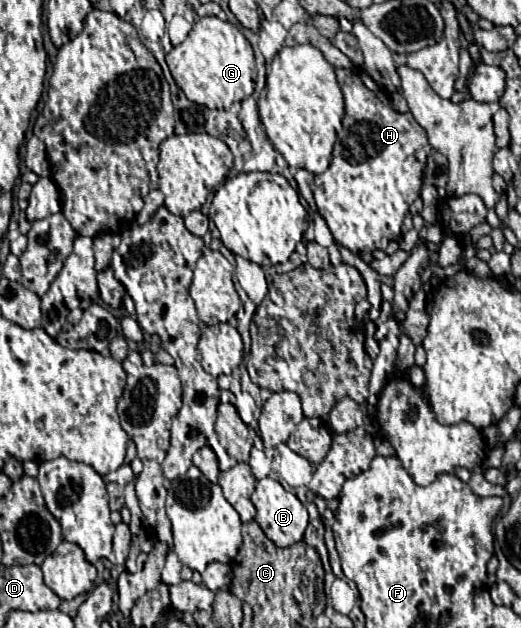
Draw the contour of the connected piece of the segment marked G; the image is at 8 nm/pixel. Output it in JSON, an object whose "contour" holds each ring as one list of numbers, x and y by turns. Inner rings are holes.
{"contour":[[201,17,187,39,167,53,167,65,187,99,209,109,228,110,233,103,247,99,255,87,255,57,249,41,235,25,217,17]]}

